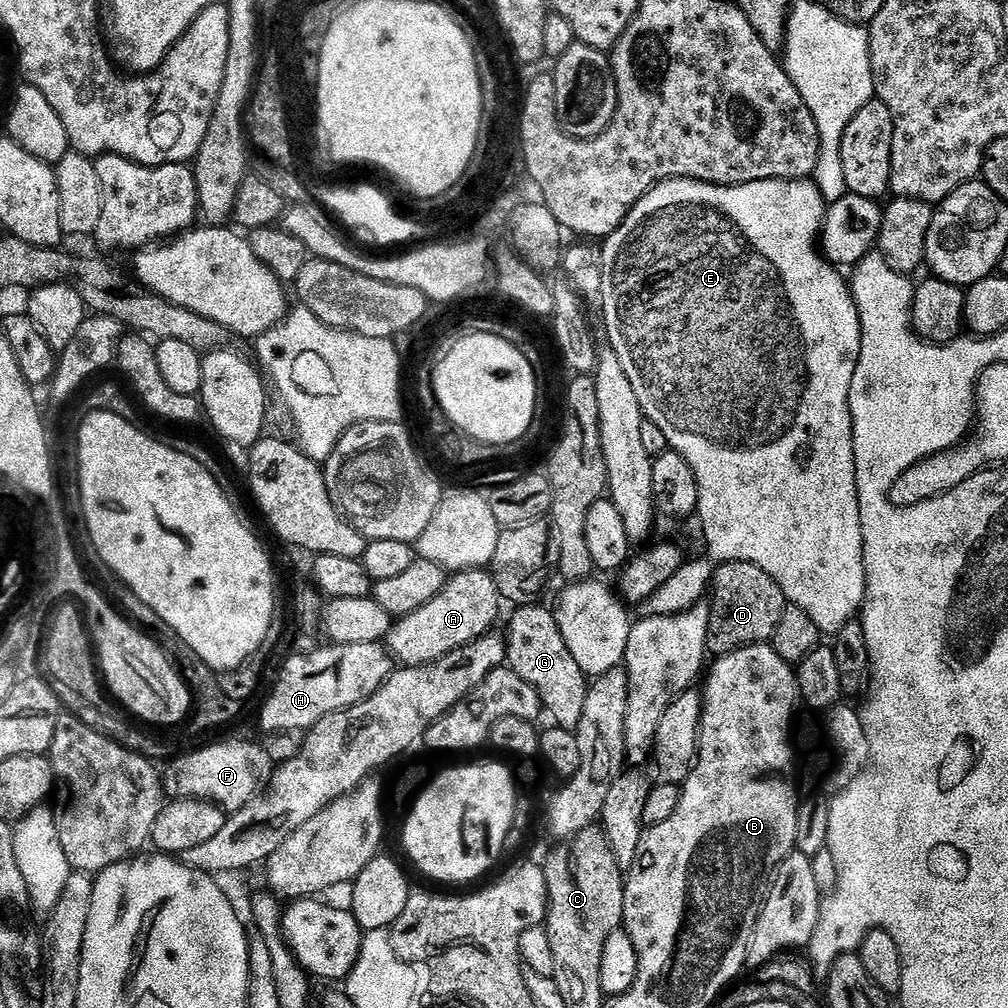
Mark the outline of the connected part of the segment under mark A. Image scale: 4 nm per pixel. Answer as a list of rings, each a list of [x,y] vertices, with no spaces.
[[[457,571],[448,581],[448,585],[441,590],[438,598],[430,598],[426,606],[414,610],[414,614],[397,619],[386,637],[386,647],[393,657],[401,665],[413,668],[419,664],[429,664],[470,642],[474,642],[479,636],[486,636],[493,631],[496,619],[500,616],[500,604],[502,597],[496,579],[492,577],[491,571]]]

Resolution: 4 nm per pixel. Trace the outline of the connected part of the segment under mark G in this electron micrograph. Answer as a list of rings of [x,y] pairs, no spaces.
[[[539,603],[525,604],[513,611],[516,613],[508,624],[508,632],[506,631],[506,664],[516,671],[518,678],[526,678],[526,682],[530,682],[534,690],[538,690],[544,712],[556,719],[553,720],[555,727],[575,730],[578,722],[582,722],[582,710],[586,707],[590,680],[574,662],[574,657],[562,638],[555,611],[551,607],[540,607]]]

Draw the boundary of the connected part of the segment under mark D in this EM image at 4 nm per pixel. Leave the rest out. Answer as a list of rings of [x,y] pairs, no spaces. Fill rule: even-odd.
[[[727,561],[716,570],[711,582],[707,651],[719,658],[752,644],[769,643],[772,635],[768,628],[778,630],[785,607],[786,601],[778,582],[774,582],[766,570],[750,562]]]

